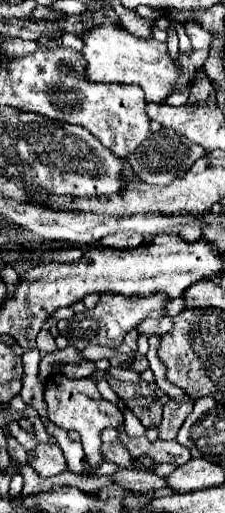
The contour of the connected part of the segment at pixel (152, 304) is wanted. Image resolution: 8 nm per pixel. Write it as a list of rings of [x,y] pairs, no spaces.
[[[107,293],[99,299],[95,309],[85,311],[85,313],[77,313],[71,319],[59,319],[57,327],[59,327],[59,333],[75,349],[83,349],[87,345],[105,345],[105,347],[115,349],[123,343],[125,333],[135,329],[139,321],[143,321],[147,317],[153,317],[153,319],[167,317],[167,311],[165,311],[167,301],[169,301],[169,297],[165,293],[153,293],[153,295],[147,295],[147,297],[143,297],[143,295],[123,297],[123,295]]]

